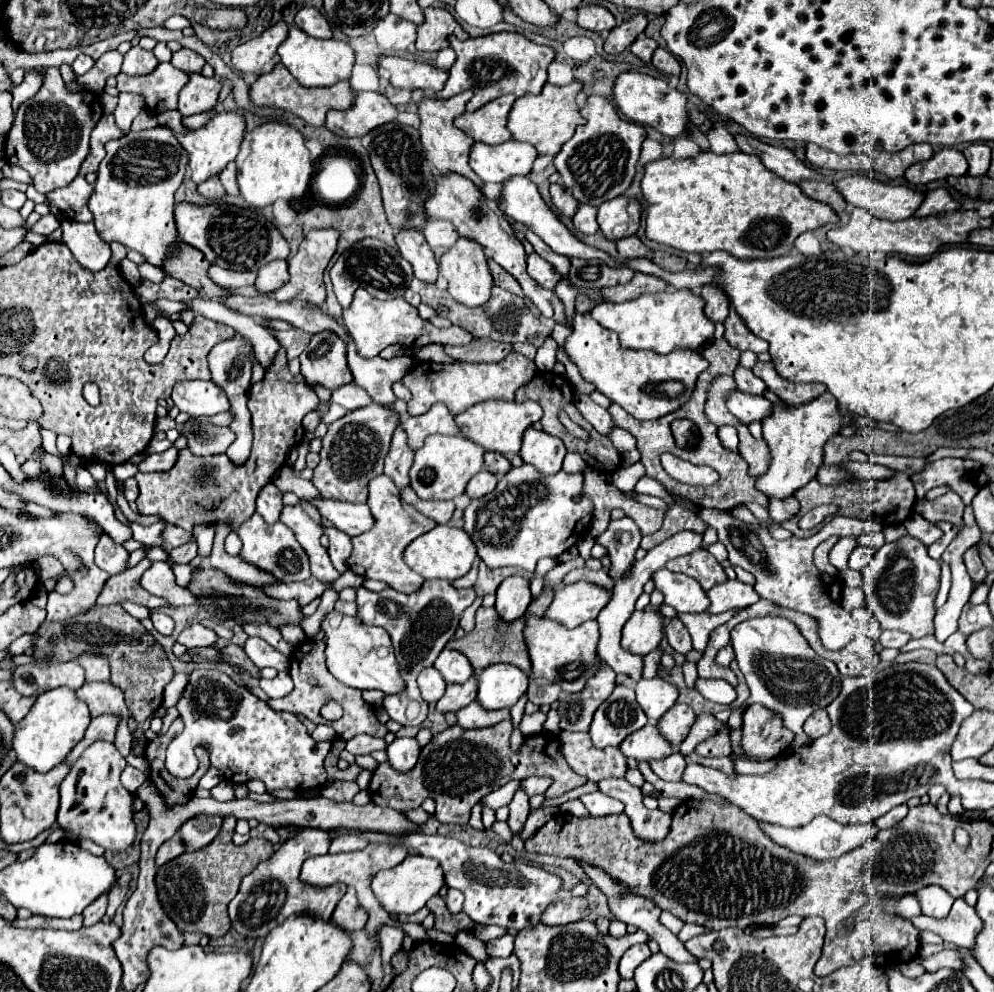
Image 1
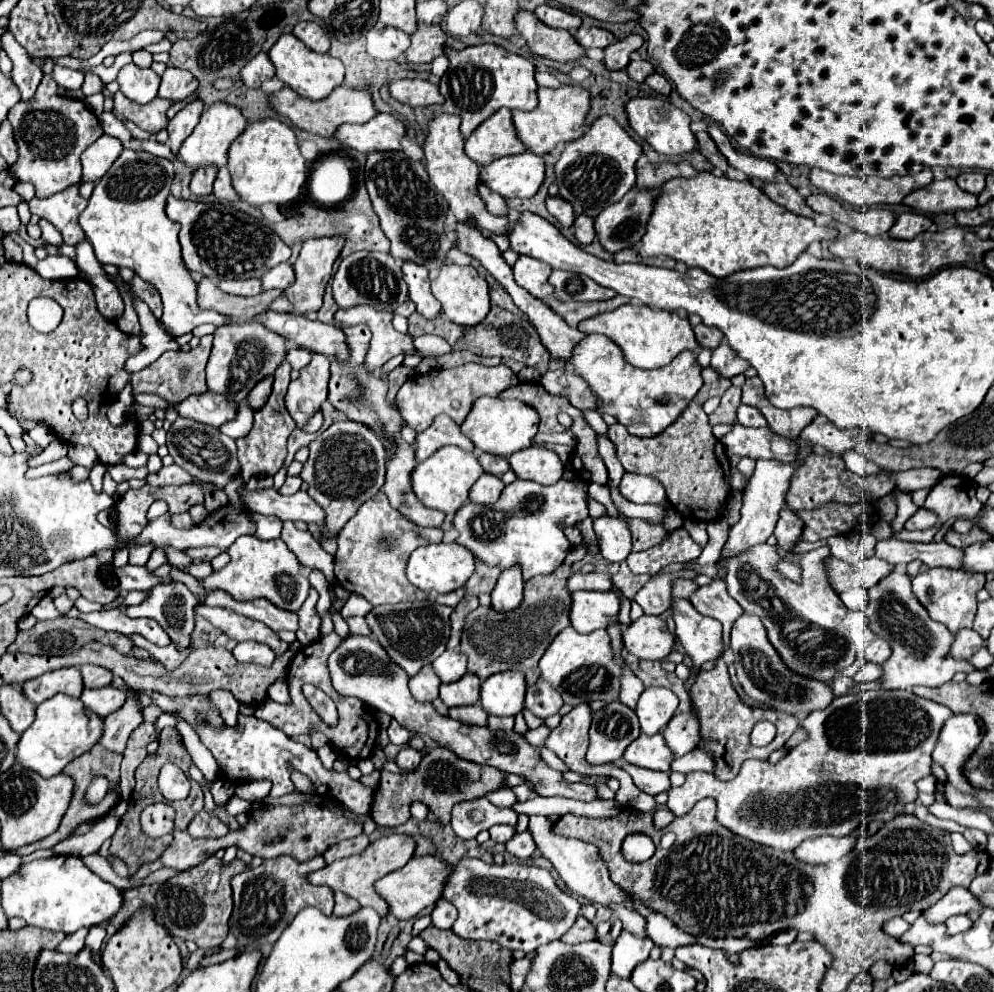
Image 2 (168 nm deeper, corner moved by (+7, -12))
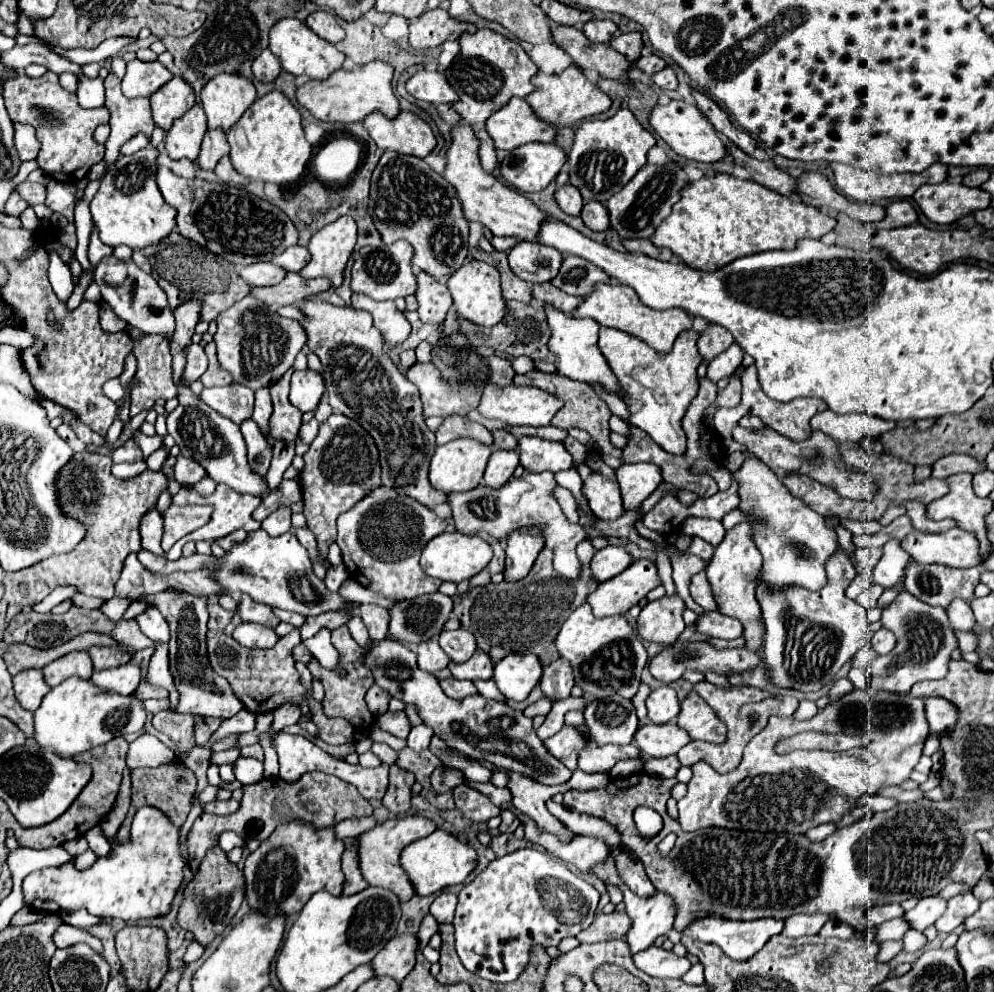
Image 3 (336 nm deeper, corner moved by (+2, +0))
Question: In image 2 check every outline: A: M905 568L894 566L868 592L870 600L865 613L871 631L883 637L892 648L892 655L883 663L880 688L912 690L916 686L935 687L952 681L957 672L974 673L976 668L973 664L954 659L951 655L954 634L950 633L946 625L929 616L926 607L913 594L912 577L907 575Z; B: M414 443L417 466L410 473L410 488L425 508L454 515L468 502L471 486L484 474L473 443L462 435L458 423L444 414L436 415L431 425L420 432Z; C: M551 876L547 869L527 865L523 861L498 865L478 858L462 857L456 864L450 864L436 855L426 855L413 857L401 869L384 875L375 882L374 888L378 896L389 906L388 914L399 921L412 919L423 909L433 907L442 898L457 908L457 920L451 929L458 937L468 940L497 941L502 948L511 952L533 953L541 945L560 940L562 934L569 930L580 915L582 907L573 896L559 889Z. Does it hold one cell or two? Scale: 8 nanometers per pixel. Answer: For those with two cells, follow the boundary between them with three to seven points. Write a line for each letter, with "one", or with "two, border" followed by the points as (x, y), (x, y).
A: one
B: two, border (473, 452), (458, 446), (445, 445), (417, 463)
C: two, border (448, 863), (448, 873), (444, 878), (441, 888), (442, 897)

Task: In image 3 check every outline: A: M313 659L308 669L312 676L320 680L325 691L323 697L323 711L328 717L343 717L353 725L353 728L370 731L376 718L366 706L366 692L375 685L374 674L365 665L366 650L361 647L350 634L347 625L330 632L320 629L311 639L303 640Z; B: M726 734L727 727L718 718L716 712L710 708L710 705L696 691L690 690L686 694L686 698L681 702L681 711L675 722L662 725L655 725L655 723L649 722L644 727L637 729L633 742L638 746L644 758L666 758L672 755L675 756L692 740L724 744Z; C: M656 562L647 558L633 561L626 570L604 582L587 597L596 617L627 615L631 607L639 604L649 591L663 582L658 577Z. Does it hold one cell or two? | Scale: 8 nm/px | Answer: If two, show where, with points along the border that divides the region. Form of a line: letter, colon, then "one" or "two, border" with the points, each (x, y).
A: two, border (331, 632), (330, 641), (338, 653), (338, 661), (344, 674), (329, 671), (312, 659)
B: two, border (676, 721), (684, 729), (693, 739)
C: one

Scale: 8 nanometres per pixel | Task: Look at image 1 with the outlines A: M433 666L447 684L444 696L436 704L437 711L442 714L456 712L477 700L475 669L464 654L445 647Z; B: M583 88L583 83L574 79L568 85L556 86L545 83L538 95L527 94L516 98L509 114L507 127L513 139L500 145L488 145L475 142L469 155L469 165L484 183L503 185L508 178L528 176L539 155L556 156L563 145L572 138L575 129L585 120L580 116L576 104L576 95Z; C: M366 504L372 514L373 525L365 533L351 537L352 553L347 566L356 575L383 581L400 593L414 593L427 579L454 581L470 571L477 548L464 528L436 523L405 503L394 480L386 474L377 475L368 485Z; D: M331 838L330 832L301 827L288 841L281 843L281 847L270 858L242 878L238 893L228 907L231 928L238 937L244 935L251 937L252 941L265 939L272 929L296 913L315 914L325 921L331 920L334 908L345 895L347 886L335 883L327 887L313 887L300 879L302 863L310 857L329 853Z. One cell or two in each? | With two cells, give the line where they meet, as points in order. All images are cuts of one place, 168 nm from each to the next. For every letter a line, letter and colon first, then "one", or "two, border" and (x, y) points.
A: two, border (474, 674), (464, 682), (447, 684)
B: two, border (513, 139), (530, 143), (539, 154)
C: two, border (438, 524), (417, 536), (405, 548), (402, 554), (404, 561), (424, 580)
D: one

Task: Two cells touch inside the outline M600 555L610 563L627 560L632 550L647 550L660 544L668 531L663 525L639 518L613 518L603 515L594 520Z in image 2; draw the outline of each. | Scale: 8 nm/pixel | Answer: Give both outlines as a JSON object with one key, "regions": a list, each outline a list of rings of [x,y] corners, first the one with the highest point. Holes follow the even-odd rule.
{"regions":[[[[603,515],[594,520],[593,528],[598,538],[600,555],[610,563],[627,560],[634,550],[631,530],[624,518],[613,518]]],[[[624,518],[624,521],[626,521],[626,525],[631,530],[635,552],[657,546],[668,533],[663,528],[663,525],[649,522],[646,519]]]]}

